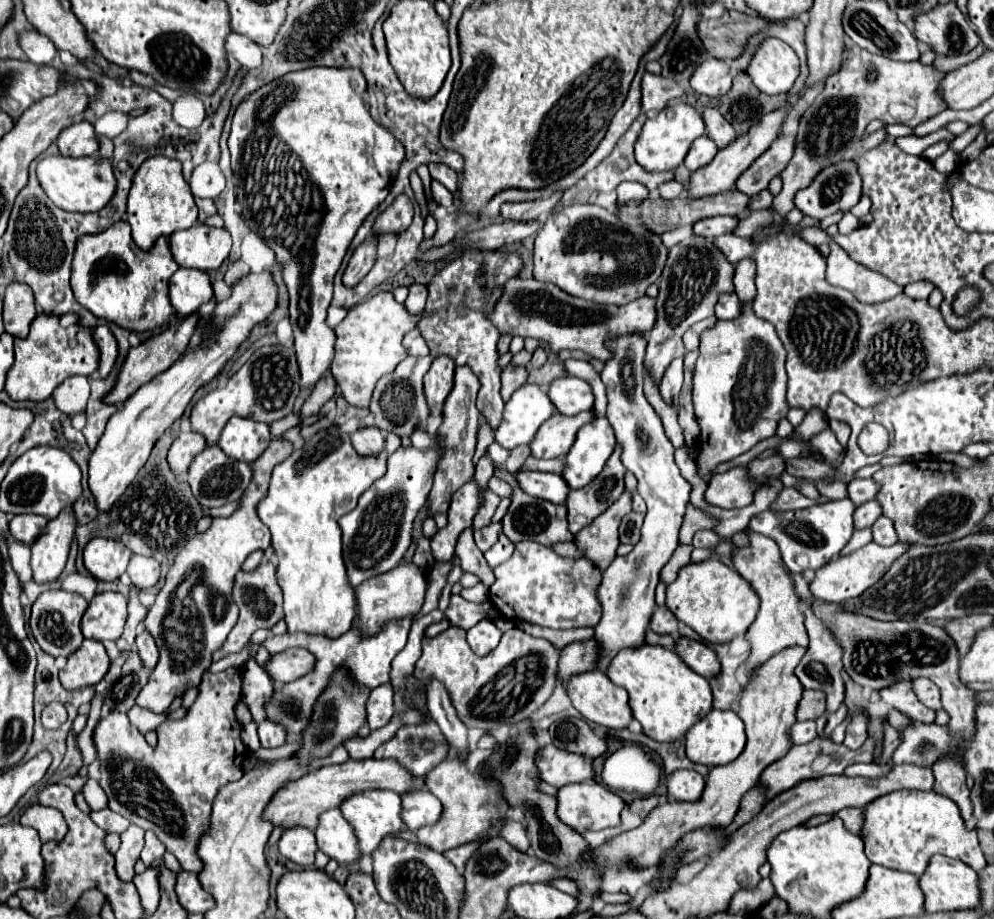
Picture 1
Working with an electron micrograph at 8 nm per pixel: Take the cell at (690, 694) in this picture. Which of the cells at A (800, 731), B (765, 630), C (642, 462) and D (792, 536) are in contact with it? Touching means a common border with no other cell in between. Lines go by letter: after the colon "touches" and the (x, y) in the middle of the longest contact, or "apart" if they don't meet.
A: apart
B: apart
C: touches (620, 650)
D: apart

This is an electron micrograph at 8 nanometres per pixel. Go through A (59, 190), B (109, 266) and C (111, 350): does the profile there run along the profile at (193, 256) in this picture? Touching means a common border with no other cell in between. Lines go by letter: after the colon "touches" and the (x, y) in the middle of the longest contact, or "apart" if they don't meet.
A: apart
B: touches (172, 254)
C: apart

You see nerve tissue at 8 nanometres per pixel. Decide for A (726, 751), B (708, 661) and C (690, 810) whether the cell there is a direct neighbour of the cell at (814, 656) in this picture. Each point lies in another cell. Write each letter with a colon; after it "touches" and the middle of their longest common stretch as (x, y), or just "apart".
A: apart
B: apart
C: touches (795, 669)

